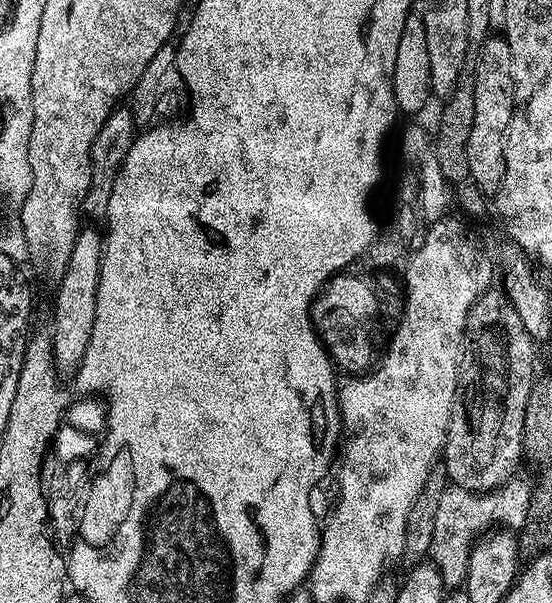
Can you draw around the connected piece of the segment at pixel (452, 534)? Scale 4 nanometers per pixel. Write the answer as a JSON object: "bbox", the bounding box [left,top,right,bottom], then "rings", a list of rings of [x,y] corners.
{"bbox":[429,479,531,586],"rings":[[[510,479],[506,481],[504,485],[499,486],[498,489],[492,489],[490,493],[472,493],[471,491],[467,491],[466,489],[460,489],[460,487],[452,483],[446,484],[443,495],[439,495],[439,507],[437,508],[435,514],[435,535],[431,535],[431,547],[429,548],[429,557],[431,558],[432,564],[437,566],[437,570],[439,570],[441,573],[441,580],[445,582],[446,586],[464,586],[465,580],[467,579],[467,571],[469,570],[469,561],[473,557],[473,546],[478,544],[479,538],[482,535],[488,534],[490,532],[490,530],[488,531],[488,529],[491,528],[492,525],[501,525],[497,527],[504,527],[509,531],[519,531],[527,523],[527,507],[529,506],[529,490],[531,488],[531,485],[528,480],[526,482],[517,480],[518,479]]]}

